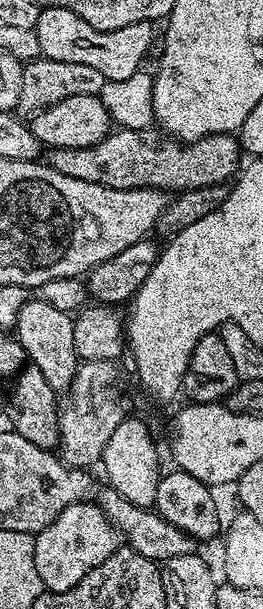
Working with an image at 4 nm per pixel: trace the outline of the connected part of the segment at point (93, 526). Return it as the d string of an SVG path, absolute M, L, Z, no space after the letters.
M97 503L72 504L63 510L63 514L59 514L59 518L55 518L55 522L51 522L51 526L33 536L35 570L39 570L41 583L48 591L71 590L71 586L87 578L99 562L107 562L107 558L111 558L111 554L115 554L122 544L121 533Z

